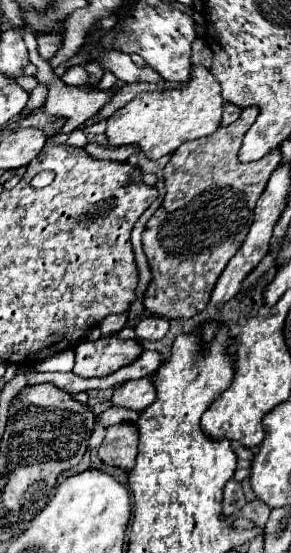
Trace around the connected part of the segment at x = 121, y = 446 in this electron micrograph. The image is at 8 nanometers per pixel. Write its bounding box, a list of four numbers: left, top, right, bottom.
[97,422,137,470]

